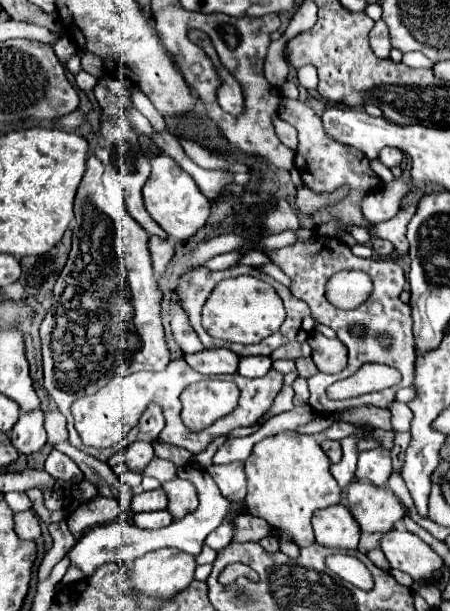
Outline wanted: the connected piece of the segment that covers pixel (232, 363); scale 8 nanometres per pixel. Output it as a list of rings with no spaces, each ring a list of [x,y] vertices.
[[[202,349],[194,355],[184,357],[186,363],[202,375],[220,375],[220,373],[236,373],[240,357],[230,349]]]

